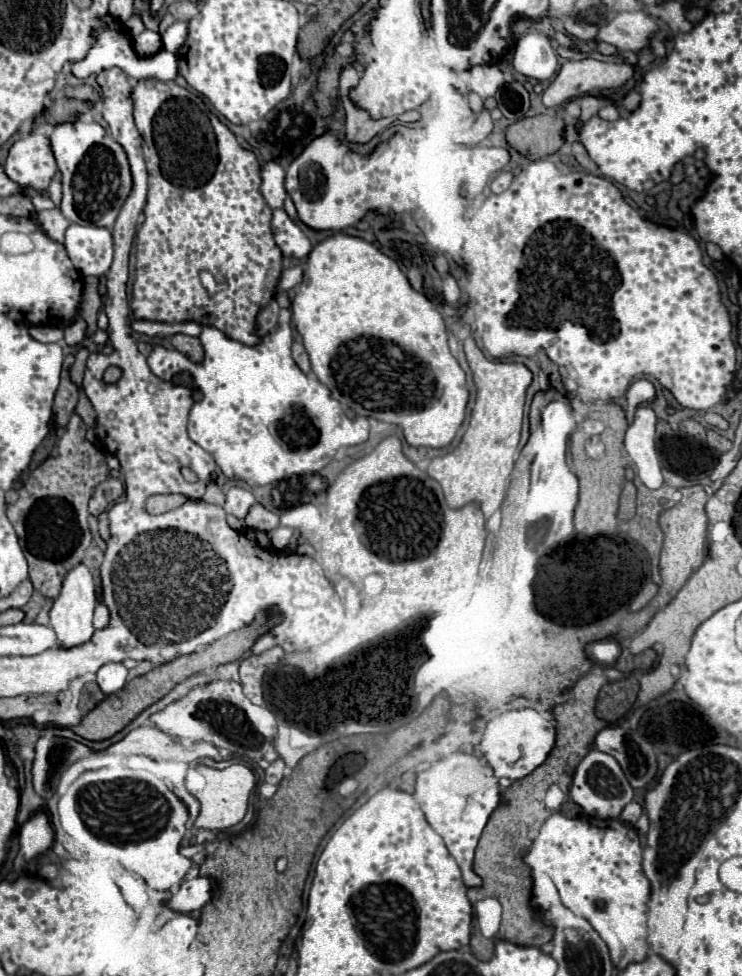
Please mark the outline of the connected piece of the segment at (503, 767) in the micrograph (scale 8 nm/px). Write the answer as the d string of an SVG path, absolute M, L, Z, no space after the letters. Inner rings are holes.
M523 708L523 710L509 710L499 716L495 716L481 740L479 740L479 750L485 756L487 764L493 768L493 774L497 778L509 778L509 780L519 780L527 774L531 774L537 766L541 766L555 746L555 724L545 720L539 712L533 708Z

